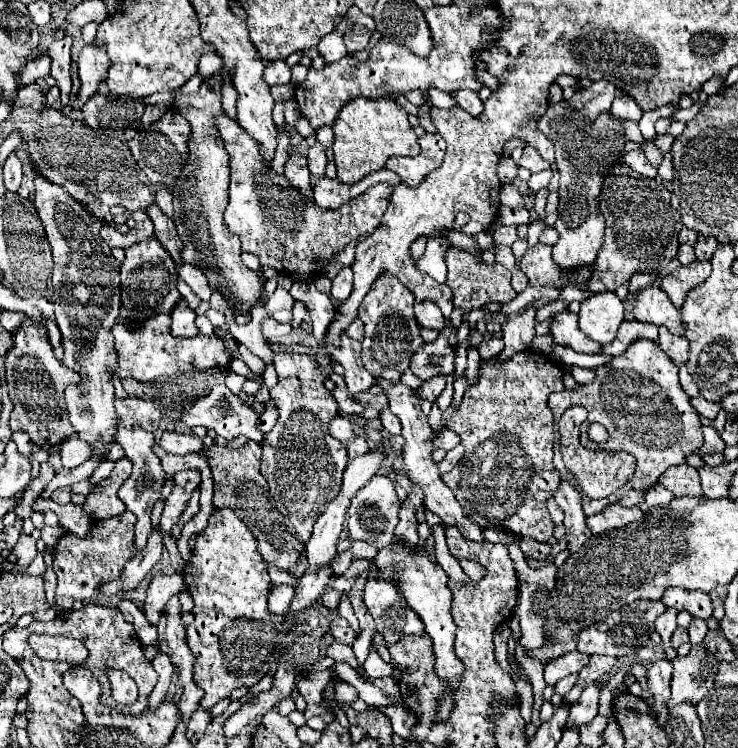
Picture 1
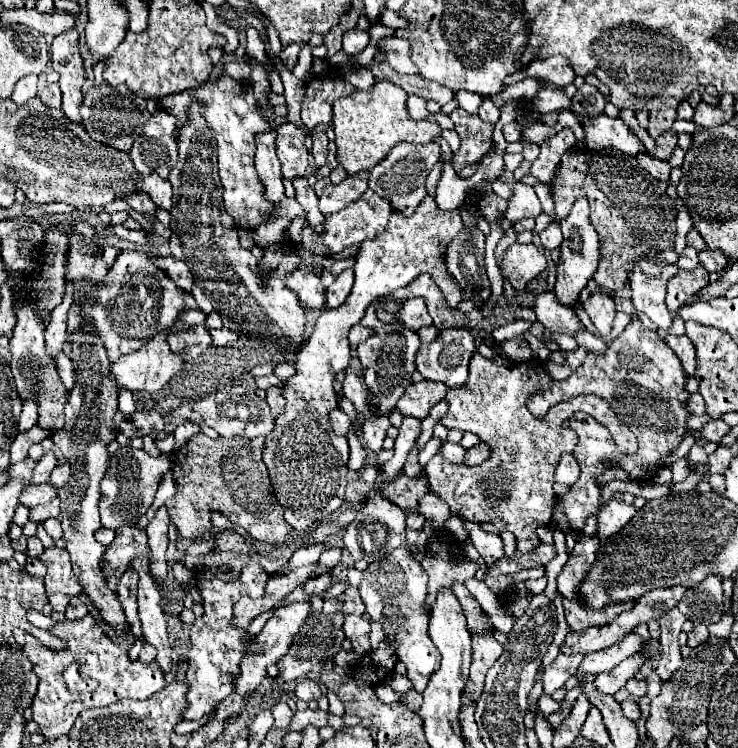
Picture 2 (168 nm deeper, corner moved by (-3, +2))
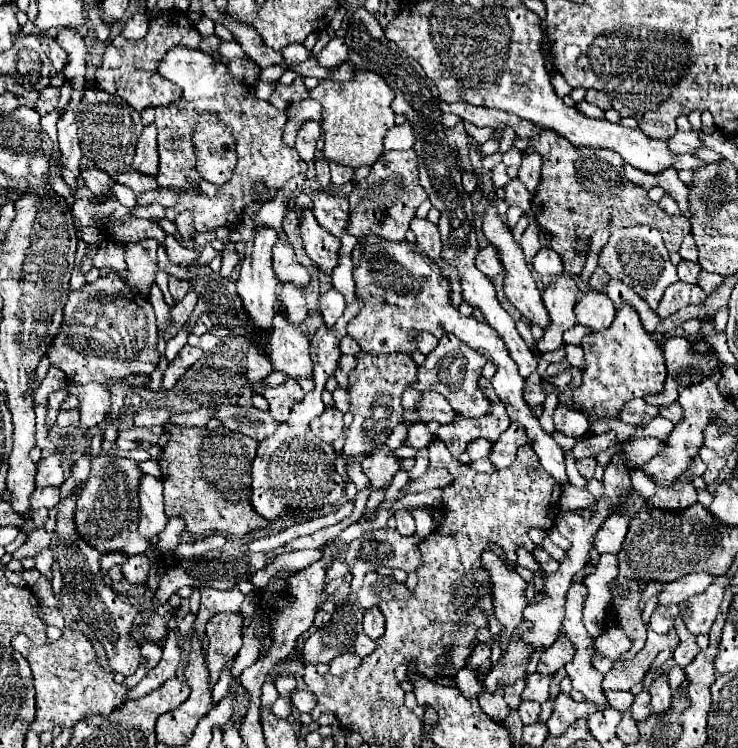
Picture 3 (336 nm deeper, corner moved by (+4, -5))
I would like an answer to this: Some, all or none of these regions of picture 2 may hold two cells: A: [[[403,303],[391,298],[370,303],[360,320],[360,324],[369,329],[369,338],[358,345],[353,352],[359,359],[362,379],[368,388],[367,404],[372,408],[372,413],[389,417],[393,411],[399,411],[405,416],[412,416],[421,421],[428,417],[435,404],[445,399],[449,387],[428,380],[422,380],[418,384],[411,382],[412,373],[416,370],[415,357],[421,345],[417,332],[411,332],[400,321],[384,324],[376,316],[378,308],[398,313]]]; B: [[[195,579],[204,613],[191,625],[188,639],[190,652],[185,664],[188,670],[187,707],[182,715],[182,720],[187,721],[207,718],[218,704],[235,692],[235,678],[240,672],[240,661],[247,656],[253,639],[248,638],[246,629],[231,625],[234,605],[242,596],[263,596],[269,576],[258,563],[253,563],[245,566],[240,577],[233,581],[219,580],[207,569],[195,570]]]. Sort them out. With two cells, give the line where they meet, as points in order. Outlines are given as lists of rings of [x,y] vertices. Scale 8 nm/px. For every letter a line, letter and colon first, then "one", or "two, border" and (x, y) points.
A: two, border (413, 383), (404, 390), (396, 402), (397, 410)
B: one

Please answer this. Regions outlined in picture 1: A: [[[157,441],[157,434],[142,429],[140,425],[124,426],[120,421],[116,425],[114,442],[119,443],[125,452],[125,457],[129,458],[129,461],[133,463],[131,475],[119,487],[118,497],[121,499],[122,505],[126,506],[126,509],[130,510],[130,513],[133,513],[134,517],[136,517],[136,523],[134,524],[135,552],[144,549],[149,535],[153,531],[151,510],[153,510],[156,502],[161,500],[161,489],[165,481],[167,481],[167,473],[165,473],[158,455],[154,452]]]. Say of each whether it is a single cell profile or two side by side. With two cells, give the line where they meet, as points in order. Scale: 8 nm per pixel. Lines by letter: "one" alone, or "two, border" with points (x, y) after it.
A: one

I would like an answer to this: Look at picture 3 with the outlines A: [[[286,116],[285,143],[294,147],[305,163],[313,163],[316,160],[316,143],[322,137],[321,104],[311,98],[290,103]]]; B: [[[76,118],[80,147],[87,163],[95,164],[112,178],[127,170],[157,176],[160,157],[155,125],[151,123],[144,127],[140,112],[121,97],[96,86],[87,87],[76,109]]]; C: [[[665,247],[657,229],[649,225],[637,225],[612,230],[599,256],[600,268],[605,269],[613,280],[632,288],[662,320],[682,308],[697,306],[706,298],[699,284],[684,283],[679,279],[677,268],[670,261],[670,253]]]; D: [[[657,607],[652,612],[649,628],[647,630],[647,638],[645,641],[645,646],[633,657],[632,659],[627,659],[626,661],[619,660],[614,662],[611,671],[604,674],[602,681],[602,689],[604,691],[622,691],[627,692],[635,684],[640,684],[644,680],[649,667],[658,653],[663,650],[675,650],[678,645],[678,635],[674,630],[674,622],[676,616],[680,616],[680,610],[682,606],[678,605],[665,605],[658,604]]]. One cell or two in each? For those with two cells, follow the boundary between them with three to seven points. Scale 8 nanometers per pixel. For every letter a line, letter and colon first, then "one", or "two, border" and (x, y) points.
A: two, border (319, 122), (313, 120), (306, 121), (297, 132), (293, 143), (294, 146)
B: two, border (144, 127), (134, 147), (130, 163), (131, 169)
C: two, border (679, 280), (673, 282), (663, 292), (656, 310)
D: two, border (649, 628), (657, 633), (667, 633), (673, 630)

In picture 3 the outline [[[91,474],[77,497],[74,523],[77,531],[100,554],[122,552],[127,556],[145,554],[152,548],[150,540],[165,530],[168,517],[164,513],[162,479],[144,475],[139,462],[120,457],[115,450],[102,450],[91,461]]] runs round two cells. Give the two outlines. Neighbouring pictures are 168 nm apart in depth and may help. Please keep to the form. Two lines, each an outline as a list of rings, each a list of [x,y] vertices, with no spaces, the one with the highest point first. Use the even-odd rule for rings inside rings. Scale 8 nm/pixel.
[[[102,450],[91,461],[91,474],[77,497],[74,523],[77,531],[100,554],[122,552],[127,556],[145,554],[152,548],[149,539],[138,533],[140,515],[140,484],[144,473],[139,462],[120,457],[115,450]]]
[[[144,475],[140,484],[140,515],[138,533],[153,539],[165,530],[168,517],[164,513],[164,485],[162,479]]]

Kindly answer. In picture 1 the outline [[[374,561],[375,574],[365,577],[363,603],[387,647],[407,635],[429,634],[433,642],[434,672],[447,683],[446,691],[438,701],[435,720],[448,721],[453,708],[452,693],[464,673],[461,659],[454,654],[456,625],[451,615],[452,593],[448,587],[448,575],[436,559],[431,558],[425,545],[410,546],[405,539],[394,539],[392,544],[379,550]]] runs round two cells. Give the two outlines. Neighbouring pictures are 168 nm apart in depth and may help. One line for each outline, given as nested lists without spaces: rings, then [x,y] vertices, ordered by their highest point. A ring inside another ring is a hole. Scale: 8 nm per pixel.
[[[394,539],[392,544],[379,550],[374,561],[375,577],[392,582],[400,598],[419,616],[424,624],[424,633],[429,634],[430,641],[433,642],[434,672],[447,683],[446,691],[438,701],[435,720],[448,721],[453,708],[452,693],[456,691],[461,674],[464,673],[461,659],[454,654],[456,625],[451,615],[452,593],[448,587],[448,575],[436,559],[431,558],[425,545],[410,546],[405,539]]]
[[[375,574],[365,577],[363,603],[369,609],[386,646],[393,645],[407,635],[424,633],[424,624],[404,599],[397,594],[392,582],[378,579]]]

